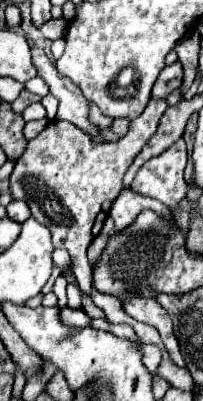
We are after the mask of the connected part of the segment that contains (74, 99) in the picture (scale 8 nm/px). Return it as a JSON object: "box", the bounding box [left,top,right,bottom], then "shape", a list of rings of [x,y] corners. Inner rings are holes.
{"box":[32,46,100,142],"shape":[[[36,46],[32,48],[32,62],[38,70],[38,76],[48,84],[50,94],[54,94],[60,100],[56,118],[76,124],[78,128],[86,130],[94,142],[100,142],[98,128],[88,122],[88,100],[84,98],[80,88],[76,88],[76,84],[72,84],[66,76],[62,76],[50,62],[50,58]]]}

